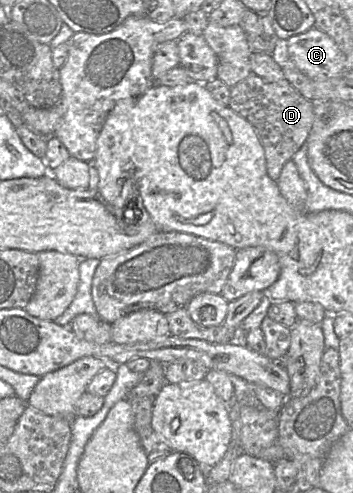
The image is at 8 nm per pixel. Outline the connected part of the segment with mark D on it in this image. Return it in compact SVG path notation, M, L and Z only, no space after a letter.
M253 72L230 88L229 107L249 121L265 151L269 177L277 181L286 162L307 141L315 119L315 103L306 99L287 79L267 82Z

